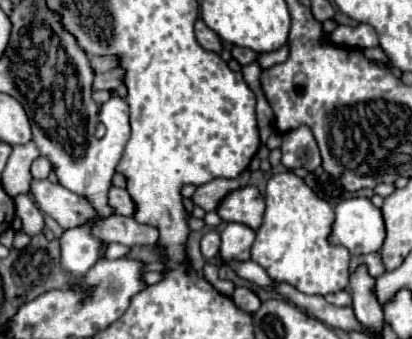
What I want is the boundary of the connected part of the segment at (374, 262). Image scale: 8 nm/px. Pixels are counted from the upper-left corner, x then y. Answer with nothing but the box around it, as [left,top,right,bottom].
[352,253,386,277]

